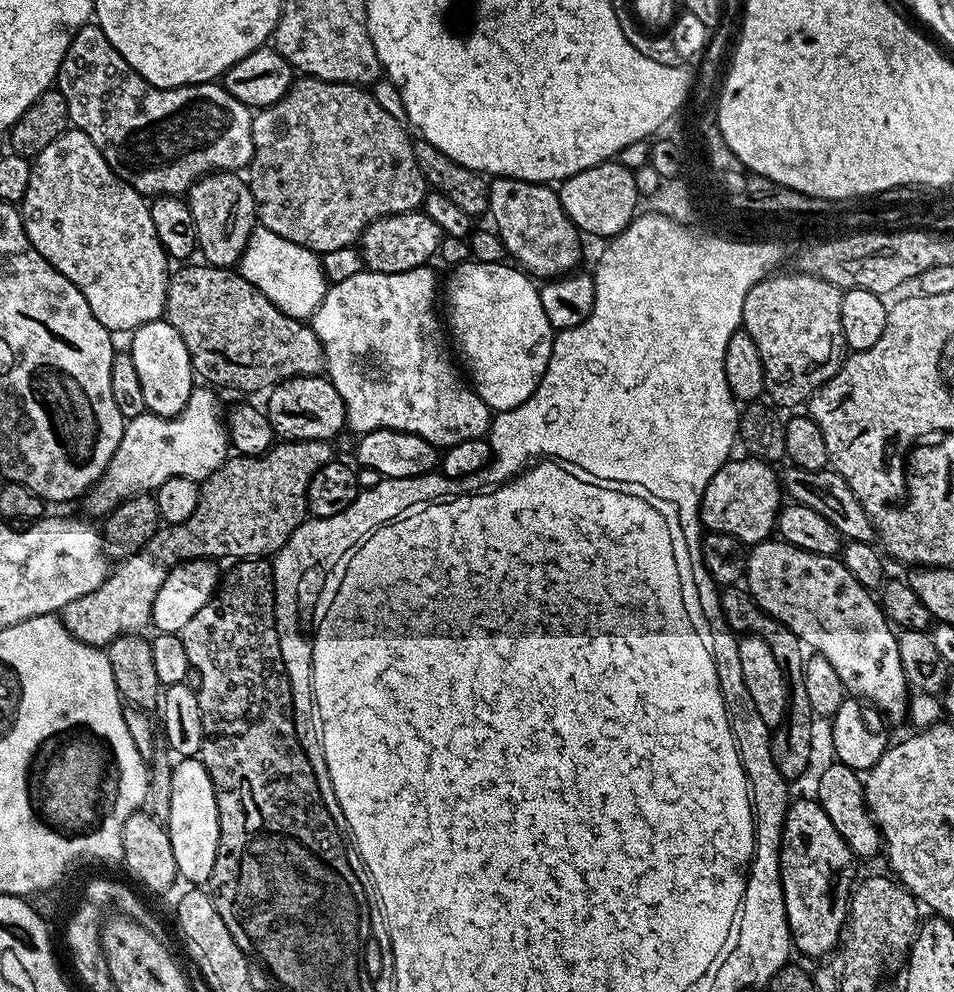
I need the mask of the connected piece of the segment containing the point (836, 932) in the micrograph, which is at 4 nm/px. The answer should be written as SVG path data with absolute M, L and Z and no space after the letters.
M793 799L789 803L782 830L780 877L788 928L797 953L824 958L837 951L848 923L856 863L857 857L842 834L834 830L834 822L826 818L819 800Z

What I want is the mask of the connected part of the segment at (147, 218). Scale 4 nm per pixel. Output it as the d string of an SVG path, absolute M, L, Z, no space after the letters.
M69 130L62 133L58 139L50 142L50 146L46 146L46 150L42 150L42 154L38 154L31 161L31 167L30 182L26 187L22 201L22 215L26 234L32 245L38 250L38 254L42 254L42 258L46 258L46 262L50 262L50 266L54 266L63 276L70 278L70 282L74 282L74 286L78 286L82 298L86 298L86 302L90 302L90 310L94 310L94 318L98 318L98 322L102 322L102 326L106 326L109 332L113 334L119 334L119 332L131 334L136 329L146 326L146 322L161 319L164 316L166 294L168 293L168 278L170 275L168 264L170 265L170 257L158 238L158 230L154 230L152 209L149 201L142 195L141 189L129 184L118 174L114 174L114 170L98 150L98 146L94 146L94 142L90 142L90 138L85 132Z

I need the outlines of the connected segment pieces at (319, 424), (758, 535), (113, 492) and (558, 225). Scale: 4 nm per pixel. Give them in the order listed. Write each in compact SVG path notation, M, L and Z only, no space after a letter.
M323 375L295 376L283 380L267 393L266 415L272 423L272 431L285 440L335 441L335 436L346 428L346 406L334 390L334 386Z
M730 458L710 478L700 503L700 523L708 532L730 534L746 546L761 544L773 535L782 507L782 480L767 460Z
M196 386L190 394L190 402L186 402L186 406L176 416L145 414L127 421L124 425L122 442L118 442L118 450L114 450L114 458L110 458L106 470L100 475L94 491L89 495L93 510L102 516L117 508L122 501L129 500L131 496L155 493L156 489L162 486L162 482L175 476L202 482L210 473L218 470L218 466L229 459L230 441L222 412L220 416L220 404L216 401L215 394L217 395L211 387Z
M496 178L491 181L488 190L488 212L494 223L494 231L500 236L504 244L505 253L523 271L533 278L559 278L571 273L580 260L581 233L566 214L560 201L560 193L555 187L548 184L532 184L528 180L509 180Z

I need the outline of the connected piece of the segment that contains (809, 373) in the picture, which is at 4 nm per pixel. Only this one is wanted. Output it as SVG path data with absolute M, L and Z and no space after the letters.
M792 270L789 276L780 276L781 274L773 274L766 280L760 280L750 290L750 294L746 294L746 302L742 302L742 328L750 334L750 338L754 338L754 342L758 346L758 358L762 358L762 370L764 371L764 391L770 397L773 396L780 404L800 404L811 397L817 388L824 385L824 381L838 371L841 364L846 359L846 345L844 343L844 335L842 334L842 292L841 289L834 287L830 282L826 282L817 276L808 276L805 272Z

